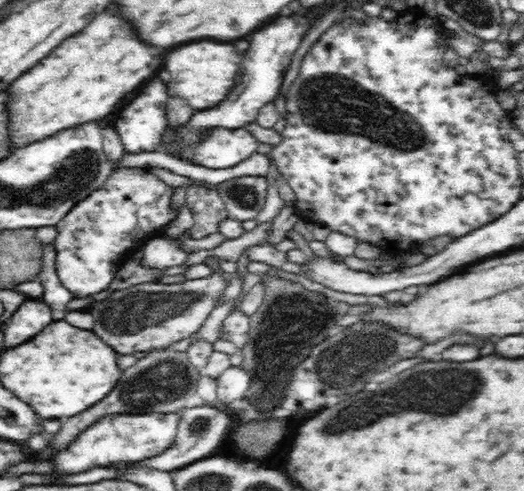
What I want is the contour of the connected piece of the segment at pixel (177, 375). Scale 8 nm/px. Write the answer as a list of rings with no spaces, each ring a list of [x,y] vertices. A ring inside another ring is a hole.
[[[150,349],[150,354],[138,360],[134,365],[122,371],[119,385],[97,405],[91,409],[75,415],[75,417],[60,420],[61,429],[56,434],[42,433],[42,436],[59,451],[59,447],[67,447],[73,443],[75,435],[84,432],[91,424],[94,424],[99,415],[131,414],[145,415],[151,412],[176,412],[179,409],[189,407],[189,397],[195,395],[197,383],[201,374],[197,367],[191,364],[186,352],[174,350]]]

